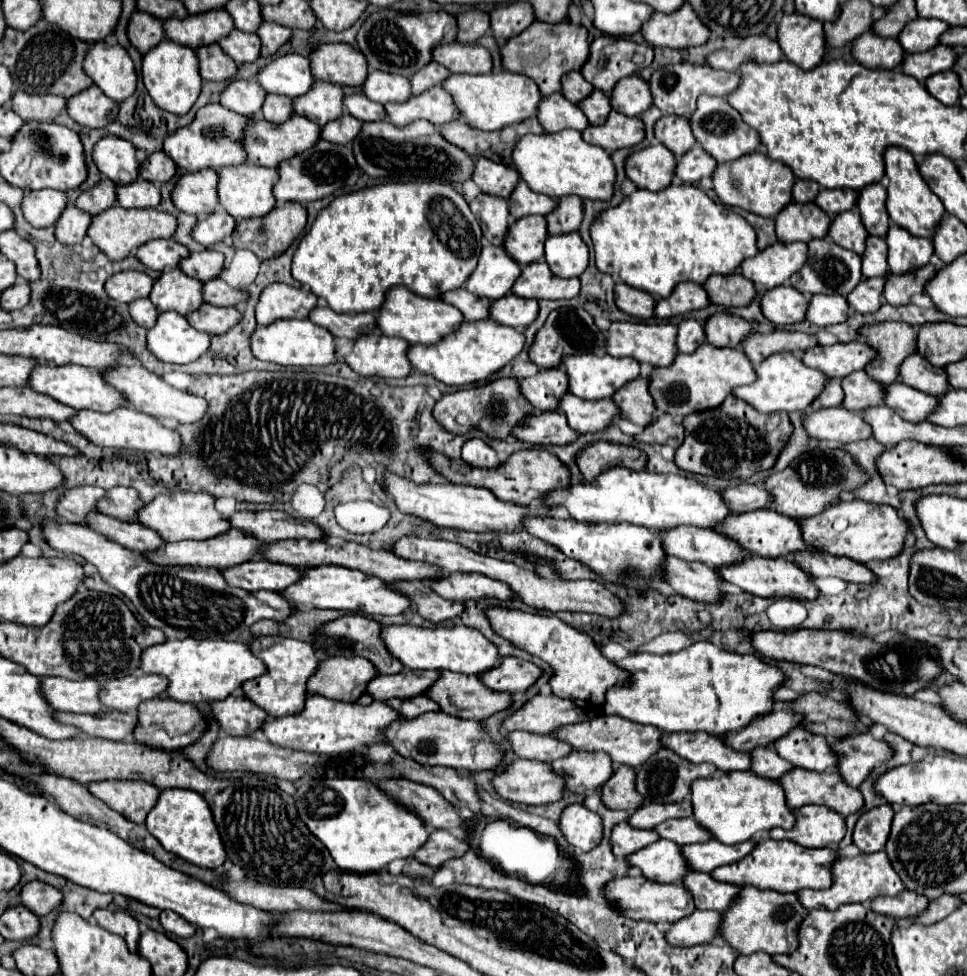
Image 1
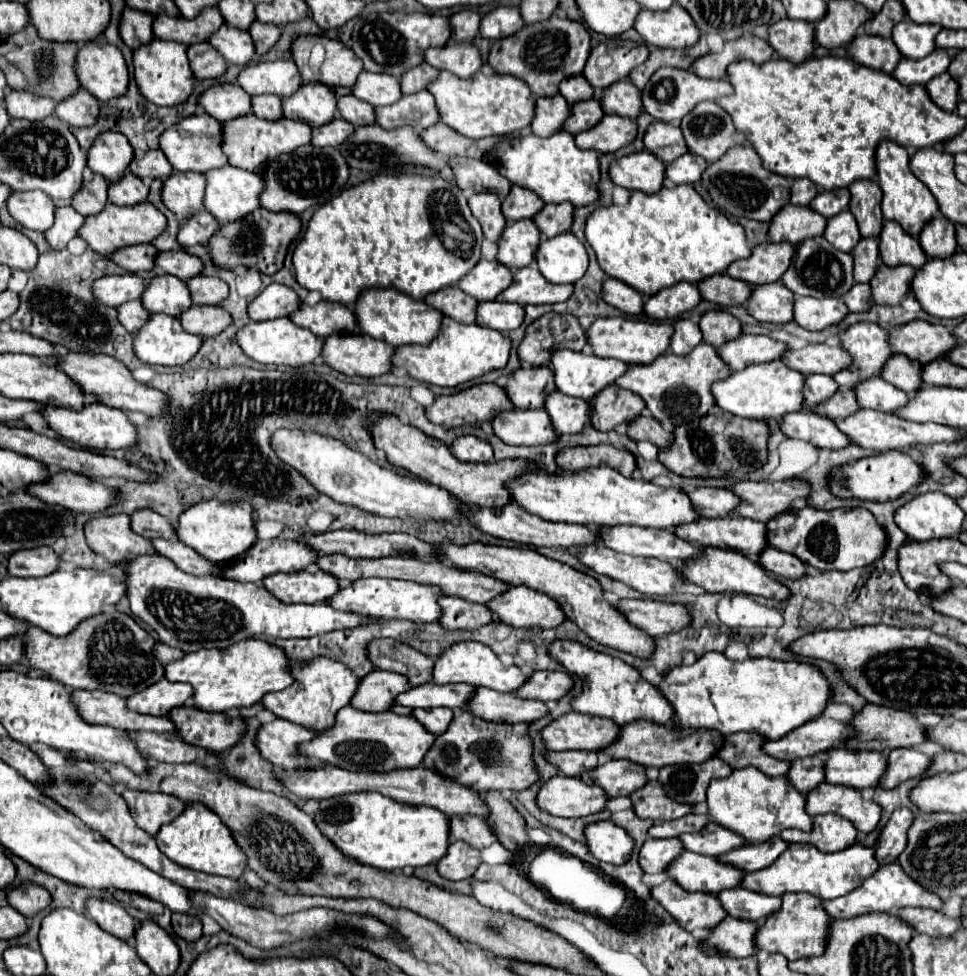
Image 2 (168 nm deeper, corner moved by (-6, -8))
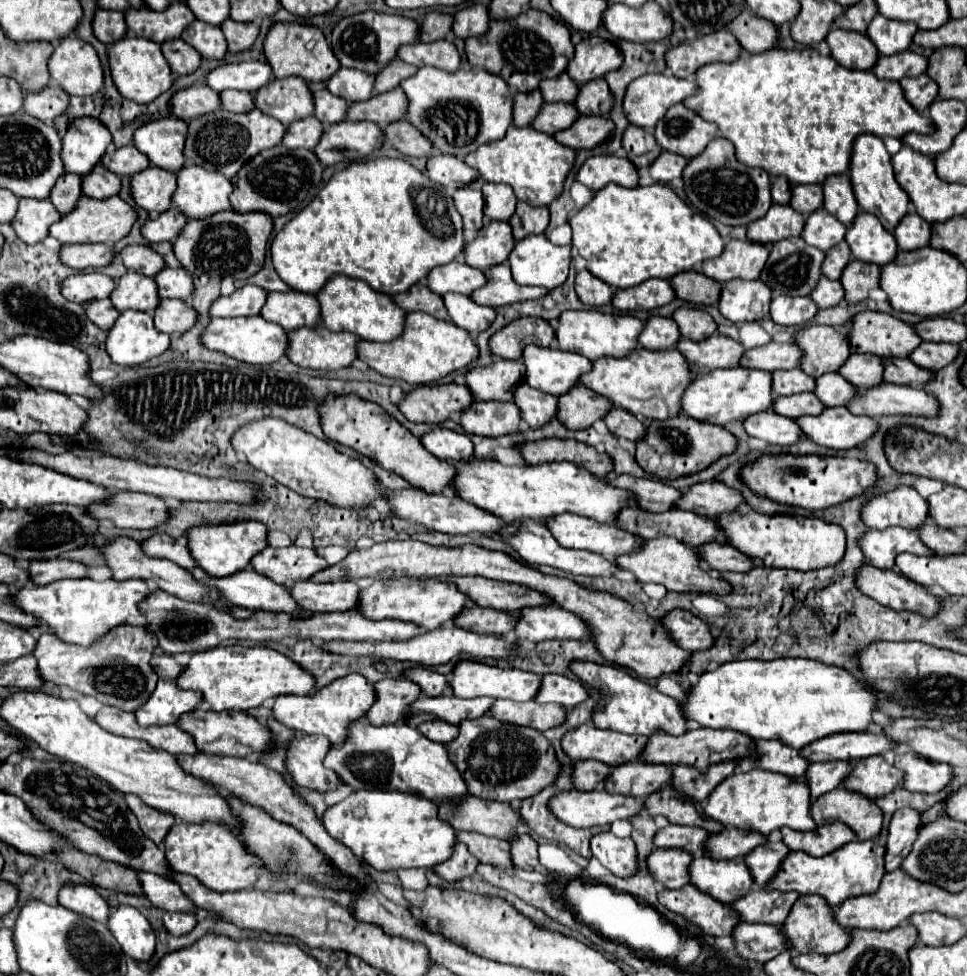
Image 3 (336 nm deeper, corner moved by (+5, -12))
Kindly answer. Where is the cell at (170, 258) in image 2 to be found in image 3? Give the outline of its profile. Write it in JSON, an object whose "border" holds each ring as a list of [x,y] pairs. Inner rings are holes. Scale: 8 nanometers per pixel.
{"border":[[[125,246],[121,252],[121,262],[125,264],[128,272],[138,272],[145,276],[155,276],[163,270],[163,258],[153,252],[149,246]]]}

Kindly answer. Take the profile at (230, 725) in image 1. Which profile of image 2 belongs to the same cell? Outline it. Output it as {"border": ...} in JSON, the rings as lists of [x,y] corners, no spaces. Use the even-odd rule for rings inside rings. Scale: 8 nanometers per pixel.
{"border":[[[276,718],[266,722],[256,732],[256,748],[262,752],[266,760],[270,760],[276,768],[306,768],[310,764],[308,758],[298,754],[298,744],[310,740],[312,732],[294,724],[290,720]]]}

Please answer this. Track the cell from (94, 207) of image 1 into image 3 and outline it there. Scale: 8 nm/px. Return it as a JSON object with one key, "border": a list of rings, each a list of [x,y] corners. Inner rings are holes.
{"border":[[[63,174],[55,182],[55,188],[51,190],[49,200],[61,214],[69,214],[77,200],[81,198],[81,176],[75,174]]]}

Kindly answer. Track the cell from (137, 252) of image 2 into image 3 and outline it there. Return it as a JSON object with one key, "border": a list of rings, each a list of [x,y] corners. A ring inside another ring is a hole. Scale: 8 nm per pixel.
{"border":[[[63,244],[59,250],[59,260],[75,270],[83,270],[89,266],[105,266],[113,258],[115,254],[107,244]]]}

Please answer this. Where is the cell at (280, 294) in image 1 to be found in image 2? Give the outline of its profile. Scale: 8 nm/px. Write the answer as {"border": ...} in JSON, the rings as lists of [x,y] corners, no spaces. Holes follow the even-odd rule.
{"border":[[[284,284],[266,286],[248,306],[248,314],[254,322],[266,322],[282,316],[290,316],[302,306],[298,294]]]}

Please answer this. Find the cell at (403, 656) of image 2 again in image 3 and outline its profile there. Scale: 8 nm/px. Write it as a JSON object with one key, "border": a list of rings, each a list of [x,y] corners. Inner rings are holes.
{"border":[[[413,668],[413,670],[407,670],[405,676],[409,680],[413,680],[415,684],[419,684],[423,694],[427,694],[427,696],[443,696],[443,694],[451,692],[451,686],[449,686],[447,678],[443,674],[437,674],[435,670]]]}

